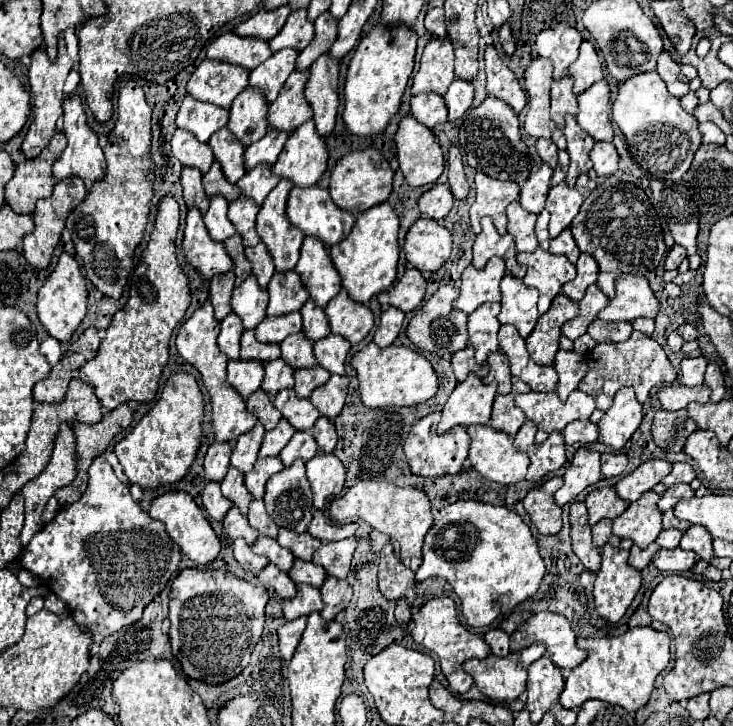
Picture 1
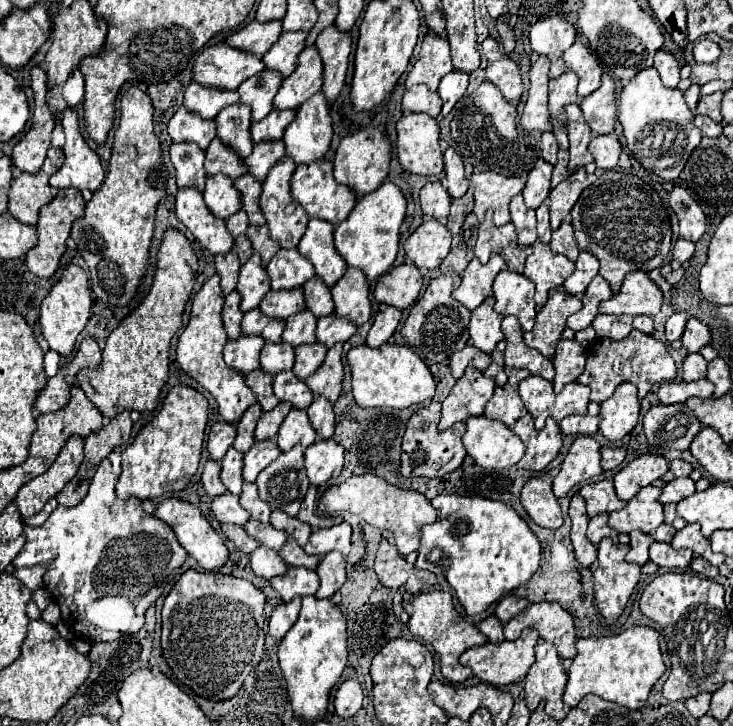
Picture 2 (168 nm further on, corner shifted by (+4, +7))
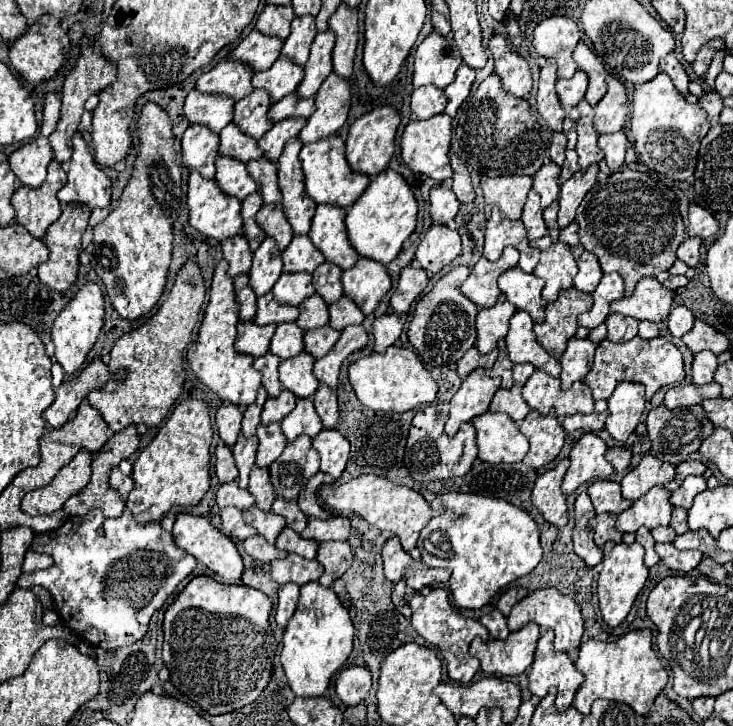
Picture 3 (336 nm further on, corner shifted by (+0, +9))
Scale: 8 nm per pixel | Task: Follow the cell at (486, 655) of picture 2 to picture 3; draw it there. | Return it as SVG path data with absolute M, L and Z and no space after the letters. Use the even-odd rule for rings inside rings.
M529 622L521 630L511 632L507 640L481 642L479 638L475 638L471 642L469 654L479 658L481 670L487 676L517 676L531 666L539 636L539 624Z

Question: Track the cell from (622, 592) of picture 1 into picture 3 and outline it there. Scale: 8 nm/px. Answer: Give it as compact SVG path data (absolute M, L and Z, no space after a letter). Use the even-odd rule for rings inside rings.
M607 542L603 548L603 570L597 578L597 594L599 594L599 608L603 614L603 622L609 628L617 628L625 616L629 614L637 594L641 592L641 588L645 586L649 576L649 568L643 564L643 546L633 542L633 544L625 544L625 542Z

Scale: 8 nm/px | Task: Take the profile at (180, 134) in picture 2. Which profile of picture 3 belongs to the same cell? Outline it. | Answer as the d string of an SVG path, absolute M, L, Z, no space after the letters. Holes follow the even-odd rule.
M191 90L185 100L185 118L191 124L203 124L211 132L221 132L233 120L233 104L219 94L199 94Z

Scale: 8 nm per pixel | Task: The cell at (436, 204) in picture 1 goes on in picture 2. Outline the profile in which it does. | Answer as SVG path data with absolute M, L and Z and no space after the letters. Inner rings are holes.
M427 182L421 188L421 208L423 214L429 214L431 218L447 218L449 214L449 204L451 204L451 196L449 192L443 188L441 182Z

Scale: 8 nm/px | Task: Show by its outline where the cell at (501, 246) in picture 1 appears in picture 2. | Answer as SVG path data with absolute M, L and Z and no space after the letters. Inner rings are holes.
M487 212L483 224L479 226L479 236L477 236L477 244L475 244L475 256L479 258L479 262L487 262L489 254L493 252L503 252L503 248L507 248L509 244L516 242L517 233L512 223L497 227L493 224L491 212Z

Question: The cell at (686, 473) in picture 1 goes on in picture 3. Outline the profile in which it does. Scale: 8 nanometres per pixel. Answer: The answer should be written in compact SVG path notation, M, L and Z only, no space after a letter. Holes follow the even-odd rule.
M685 460L685 462L681 462L681 464L677 466L675 482L681 484L687 476L691 476L691 474L703 474L705 470L707 470L707 466L705 466L703 462L699 462L699 460Z

